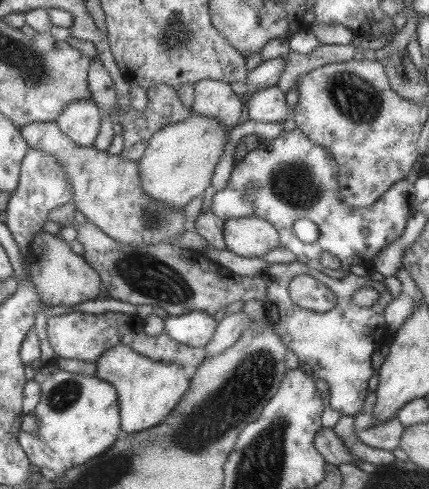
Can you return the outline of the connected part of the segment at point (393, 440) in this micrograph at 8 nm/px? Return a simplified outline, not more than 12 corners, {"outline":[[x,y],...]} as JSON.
{"outline":[[354,416],[354,433],[369,447],[392,451],[405,427],[397,419]]}

